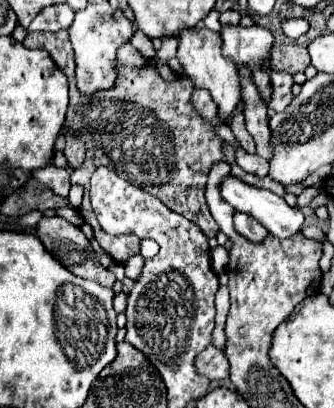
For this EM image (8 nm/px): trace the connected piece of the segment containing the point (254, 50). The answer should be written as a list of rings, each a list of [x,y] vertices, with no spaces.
[[[226,25],[222,27],[222,55],[232,59],[236,67],[248,67],[252,83],[258,87],[258,93],[268,107],[270,97],[272,97],[272,87],[270,87],[270,75],[264,71],[264,63],[270,57],[272,49],[272,33],[264,27],[240,27],[240,25]]]

